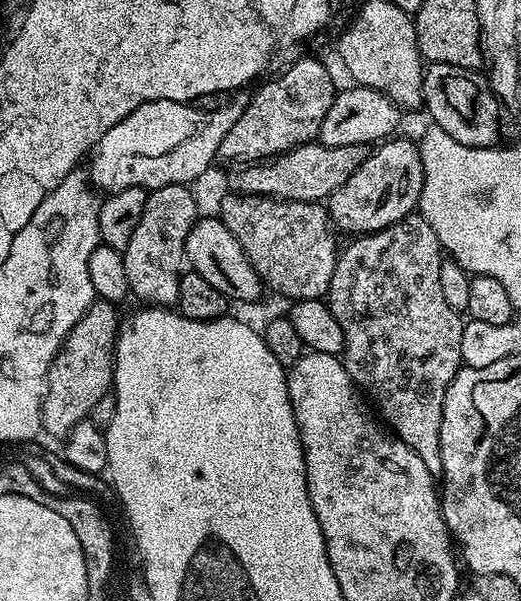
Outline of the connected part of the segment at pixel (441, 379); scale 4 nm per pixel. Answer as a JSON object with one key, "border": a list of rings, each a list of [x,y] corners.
{"border":[[[420,215],[405,217],[379,233],[358,235],[351,241],[354,242],[338,254],[328,294],[332,315],[336,315],[336,323],[344,330],[346,370],[394,436],[420,455],[430,473],[441,474],[440,419],[444,415],[446,389],[463,368],[460,335],[464,324],[460,313],[444,299],[440,287],[440,267],[444,260],[442,244],[436,239],[436,231],[432,231]]]}

